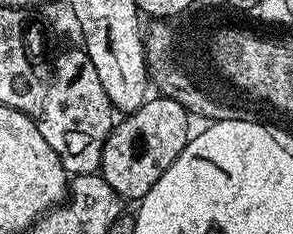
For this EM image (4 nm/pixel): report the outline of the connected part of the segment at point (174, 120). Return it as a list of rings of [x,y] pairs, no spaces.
[[[156,95],[123,119],[115,124],[105,142],[100,173],[122,198],[141,201],[189,143],[190,116],[177,101]]]

